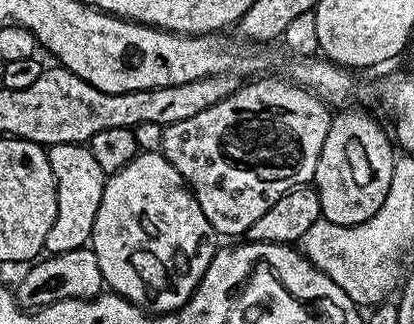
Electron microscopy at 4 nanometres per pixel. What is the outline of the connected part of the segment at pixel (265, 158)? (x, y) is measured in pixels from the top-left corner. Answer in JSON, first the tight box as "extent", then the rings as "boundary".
{"extent":[161,77,332,237],"boundary":[[[266,77],[255,78],[250,81],[255,81],[255,83],[250,83],[247,87],[246,84],[239,86],[238,91],[229,95],[224,101],[220,101],[220,105],[212,105],[212,109],[204,109],[201,113],[196,113],[196,117],[187,117],[184,121],[176,121],[162,129],[161,154],[165,155],[170,164],[174,166],[176,173],[180,173],[180,177],[196,197],[200,209],[204,209],[204,217],[208,217],[208,225],[212,225],[212,229],[220,237],[226,237],[226,235],[245,236],[246,230],[258,218],[264,217],[264,213],[268,213],[268,209],[272,209],[272,205],[276,205],[276,201],[280,201],[280,197],[284,197],[289,191],[295,191],[298,187],[307,186],[316,173],[316,161],[320,161],[320,149],[324,149],[324,137],[328,137],[332,111],[317,95],[313,95],[306,88],[298,86],[293,81],[287,81],[285,78],[283,78],[284,80],[262,78]]]}

